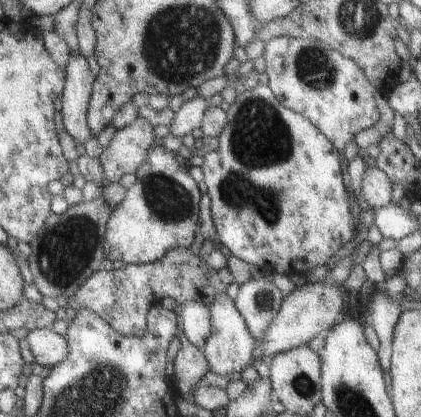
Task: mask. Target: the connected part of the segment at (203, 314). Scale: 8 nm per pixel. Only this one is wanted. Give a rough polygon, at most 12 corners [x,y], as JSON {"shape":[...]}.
{"shape":[[193,299],[182,306],[183,331],[205,349],[214,335],[211,305]]}

